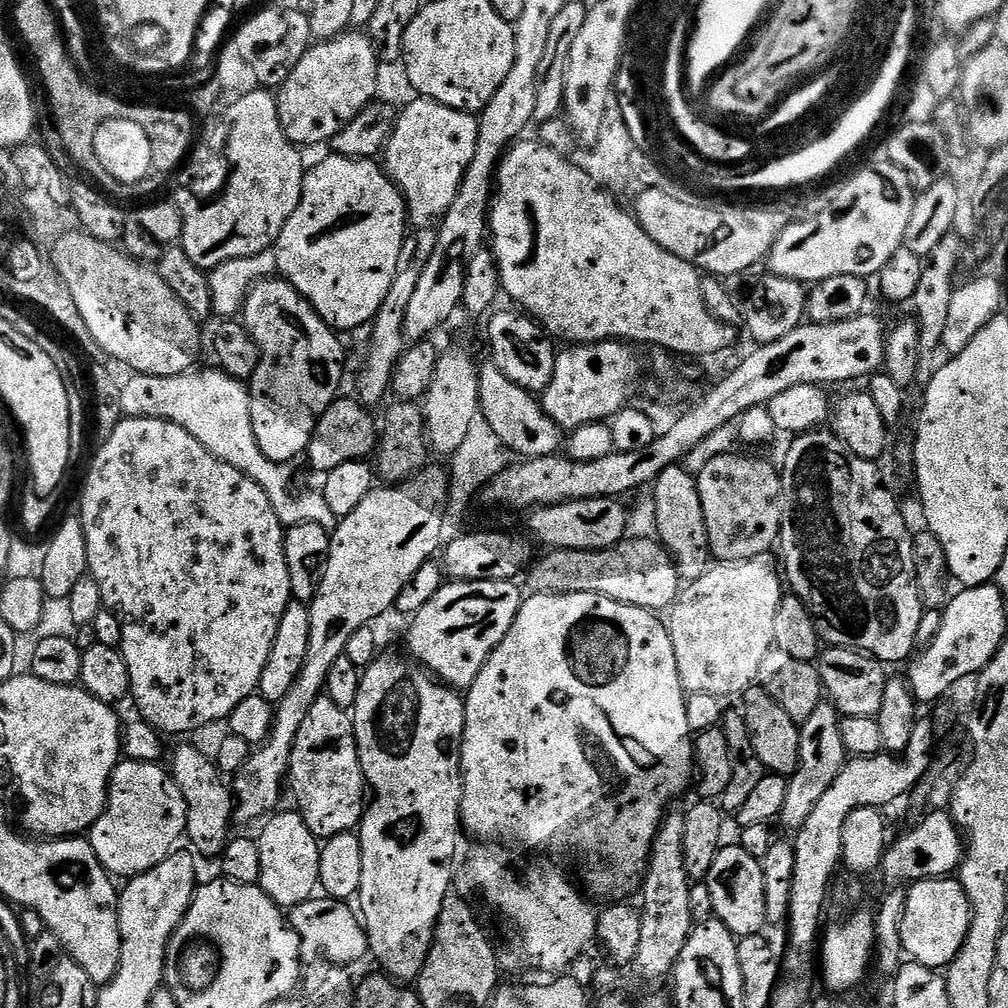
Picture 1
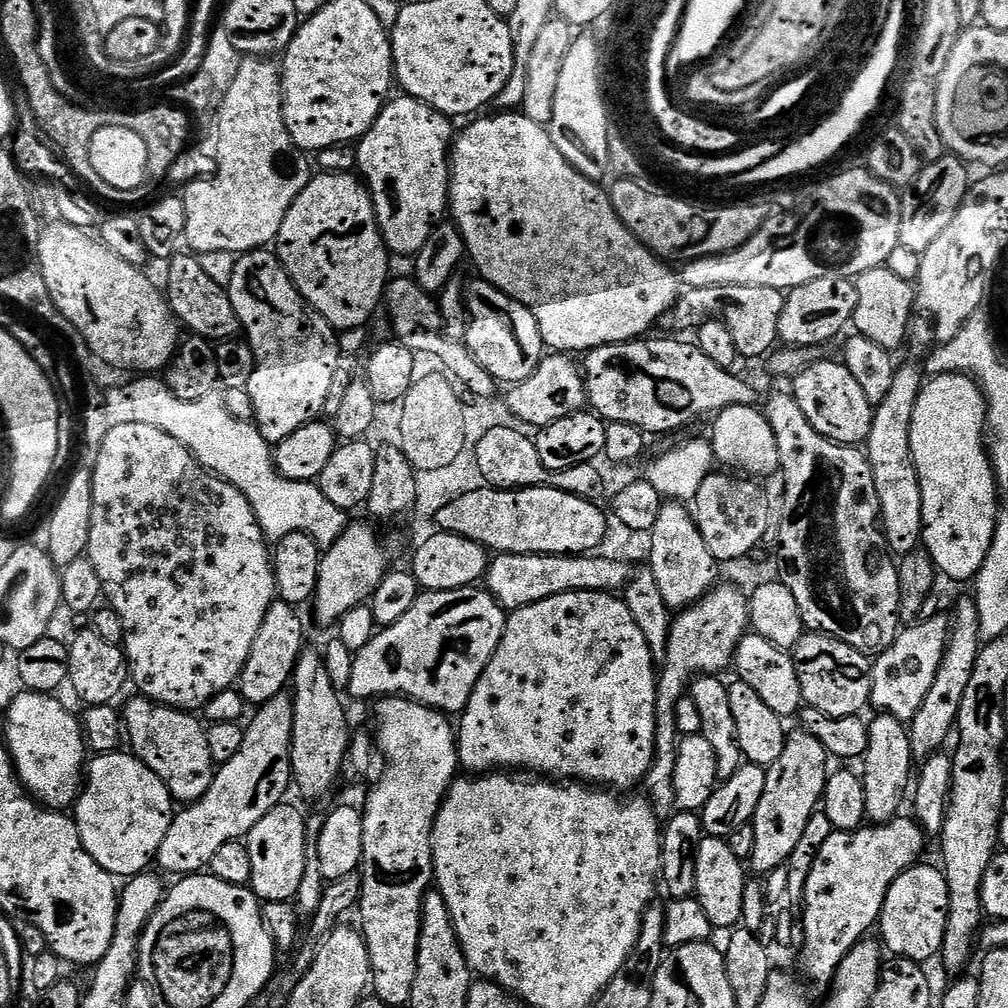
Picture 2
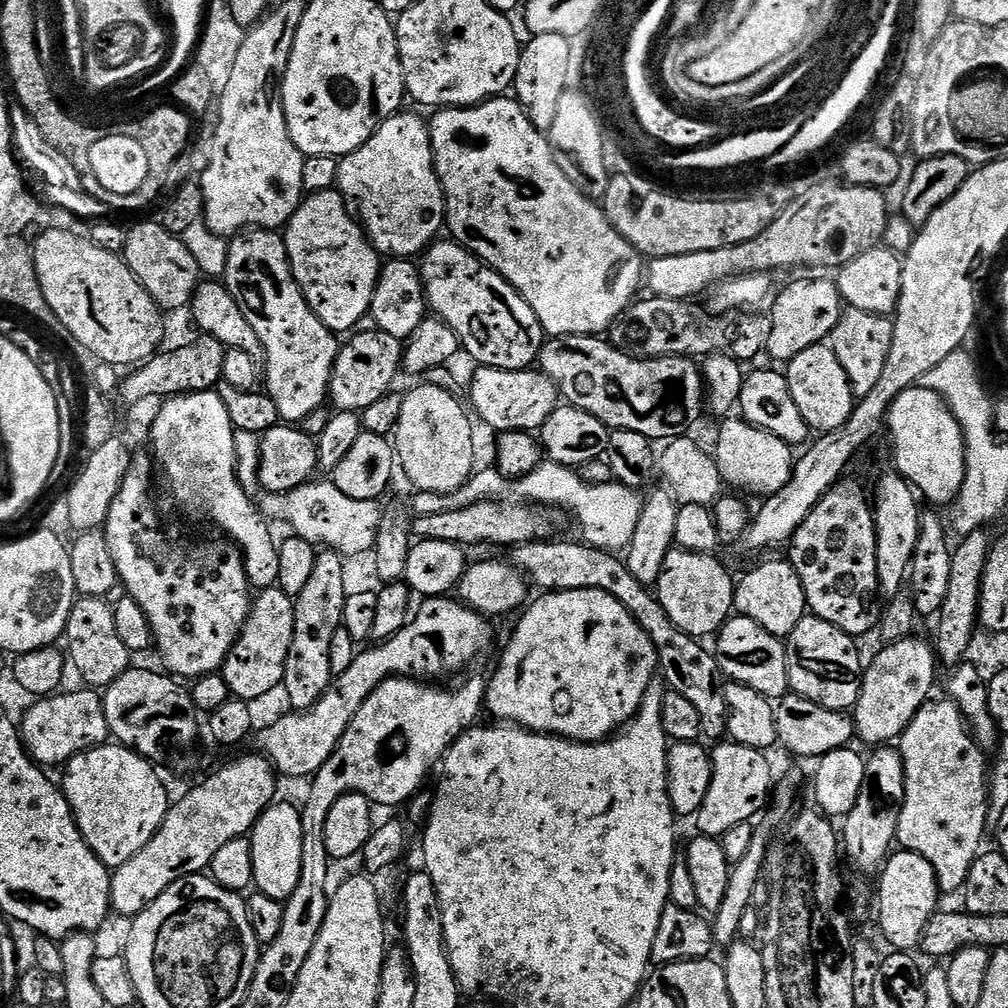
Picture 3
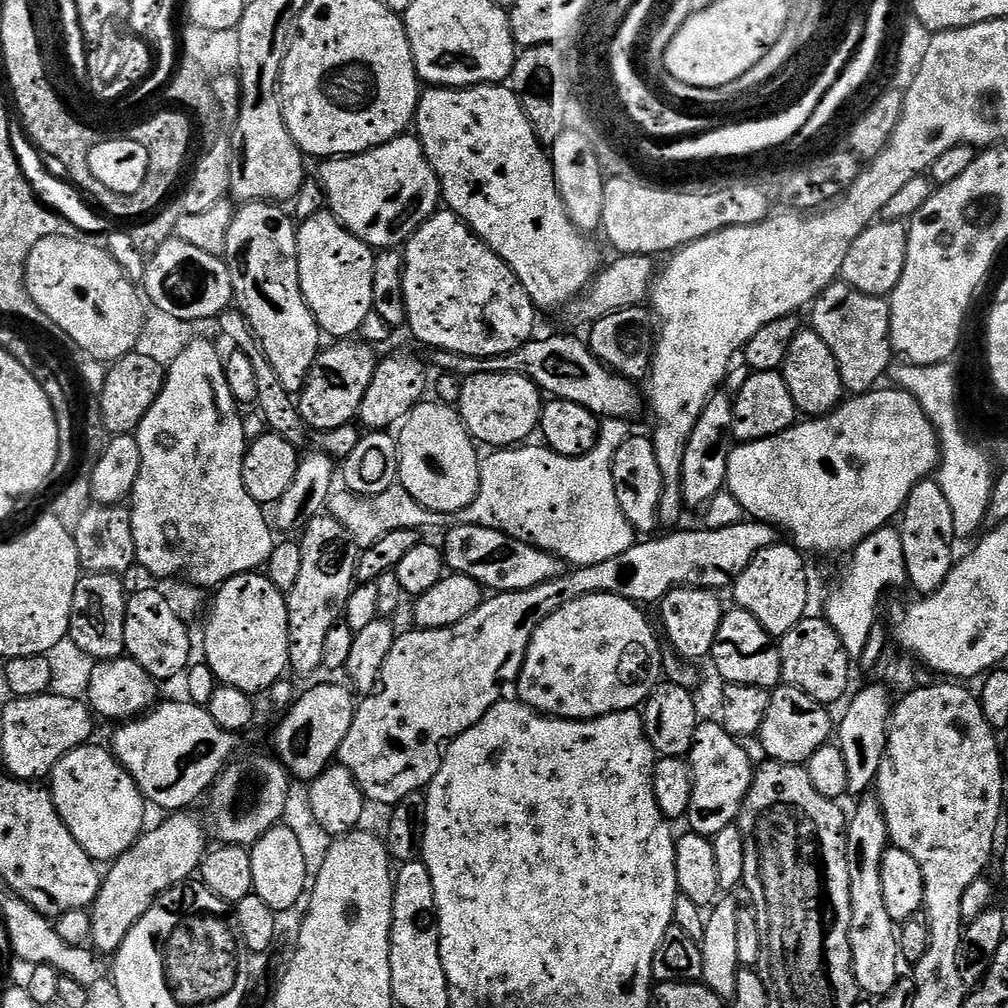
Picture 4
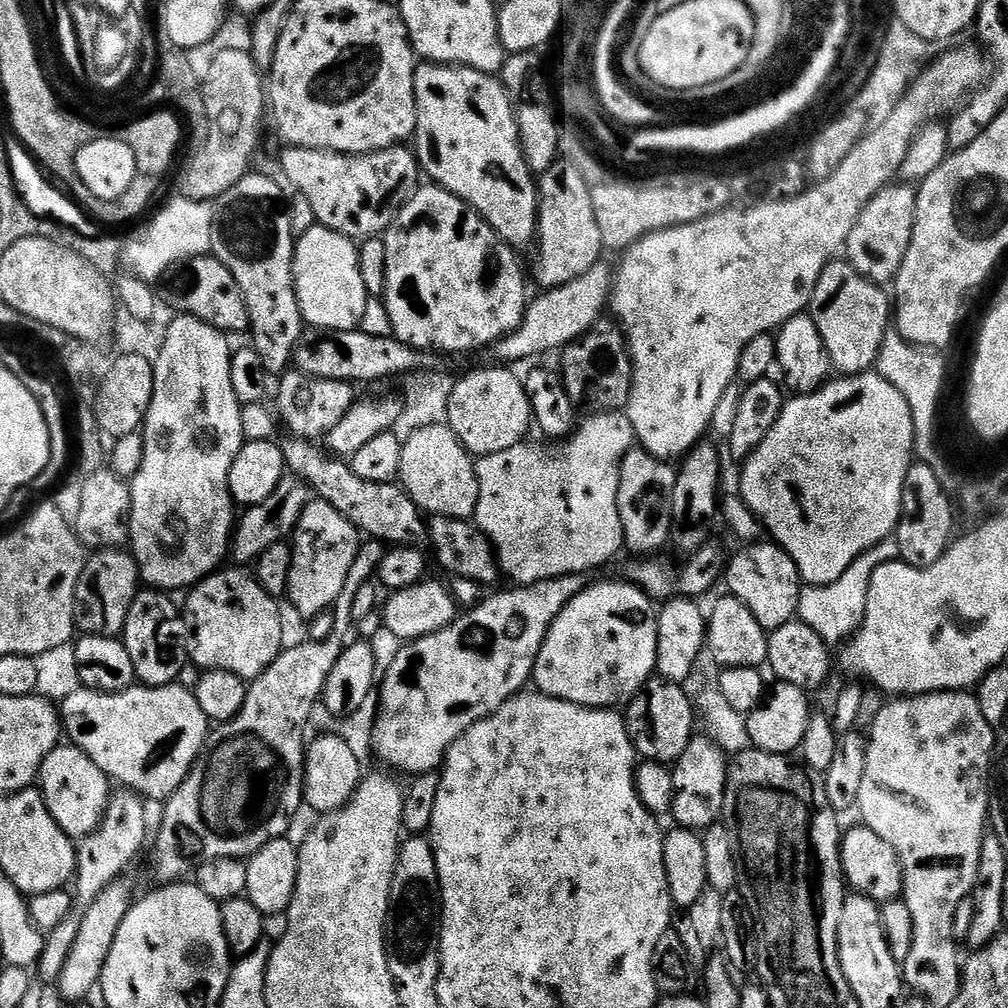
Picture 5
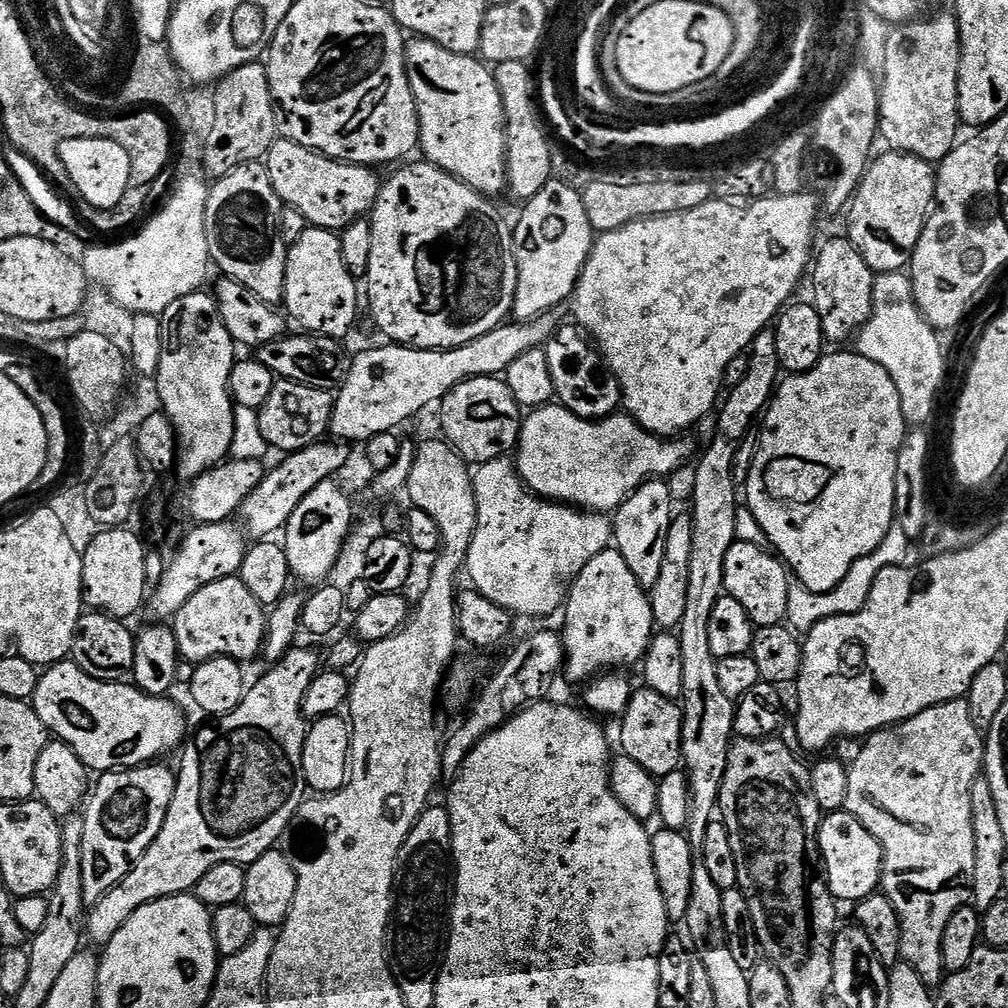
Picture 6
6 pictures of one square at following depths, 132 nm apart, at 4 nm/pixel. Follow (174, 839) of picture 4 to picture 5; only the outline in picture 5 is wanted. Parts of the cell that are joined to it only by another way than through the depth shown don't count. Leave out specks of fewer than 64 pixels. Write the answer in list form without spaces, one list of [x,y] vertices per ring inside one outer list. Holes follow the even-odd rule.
[[[119,878],[106,886],[96,901],[87,908],[82,919],[82,928],[74,939],[73,949],[66,958],[58,981],[62,999],[74,1002],[87,1001],[91,997],[91,992],[97,991],[100,975],[106,966],[106,958],[110,958],[110,946],[114,946],[114,938],[118,934],[118,926],[122,926],[122,918],[126,918],[134,903],[131,886],[123,882],[124,880]]]

